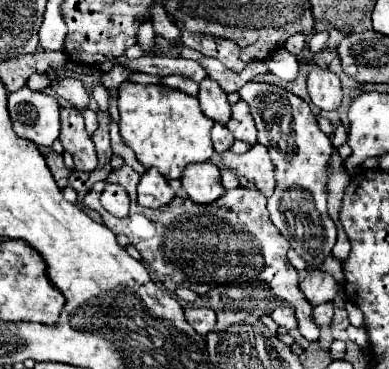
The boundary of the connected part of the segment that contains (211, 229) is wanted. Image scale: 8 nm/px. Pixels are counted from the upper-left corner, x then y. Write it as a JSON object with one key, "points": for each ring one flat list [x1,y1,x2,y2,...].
{"points":[[129,165,113,169,107,183,123,185,131,197,131,211,125,219,113,217,101,207,101,193,105,181,99,181,91,187,91,191,83,197,83,205,101,215,101,221,117,235,127,235,133,247,143,255,143,261,151,265,159,283,167,291,175,291,177,287,187,287,197,295,205,295,221,285,237,285,251,281,265,281,277,293,279,299,287,301,299,321,299,333,307,341,319,341,319,327,313,321,313,307,301,295,299,275,291,267,287,259,289,241,281,237,275,225,269,219,267,197,257,189,237,187,227,191,223,197,213,201,211,205,199,205,191,199,177,197,171,205,163,209,145,209,137,205,135,190,140,175]]}

